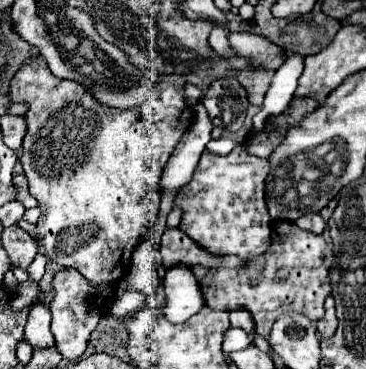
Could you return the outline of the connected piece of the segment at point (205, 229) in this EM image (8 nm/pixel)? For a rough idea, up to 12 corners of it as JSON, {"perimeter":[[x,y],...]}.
{"perimeter":[[203,152],[175,196],[179,228],[215,254],[271,244],[271,164]]}

